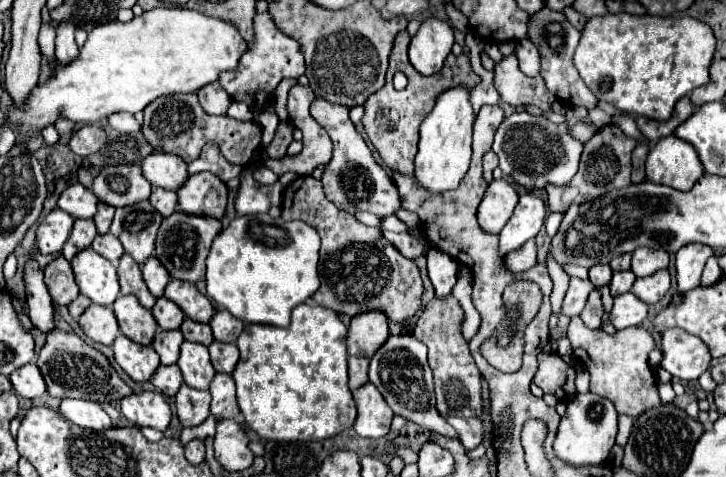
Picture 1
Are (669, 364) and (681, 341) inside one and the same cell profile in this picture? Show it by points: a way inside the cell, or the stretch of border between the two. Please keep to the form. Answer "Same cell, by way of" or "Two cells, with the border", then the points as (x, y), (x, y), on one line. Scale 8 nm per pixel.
Same cell, by way of (672, 353)

